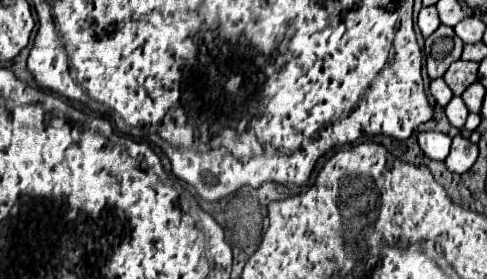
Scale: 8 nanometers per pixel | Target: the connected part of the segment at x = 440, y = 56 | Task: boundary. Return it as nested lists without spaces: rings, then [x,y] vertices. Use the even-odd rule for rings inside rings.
[[[440,26],[432,36],[426,38],[426,68],[428,76],[442,78],[448,70],[448,66],[456,60],[460,60],[464,50],[464,42],[456,36],[454,28],[450,26]]]

